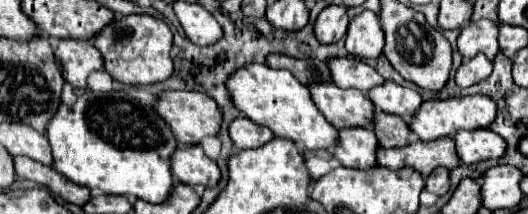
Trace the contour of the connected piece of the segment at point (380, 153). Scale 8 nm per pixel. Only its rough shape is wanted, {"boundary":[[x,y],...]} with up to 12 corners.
{"boundary":[[452,137],[404,147],[378,147],[390,169],[412,167],[428,177],[436,167],[460,165]]}

